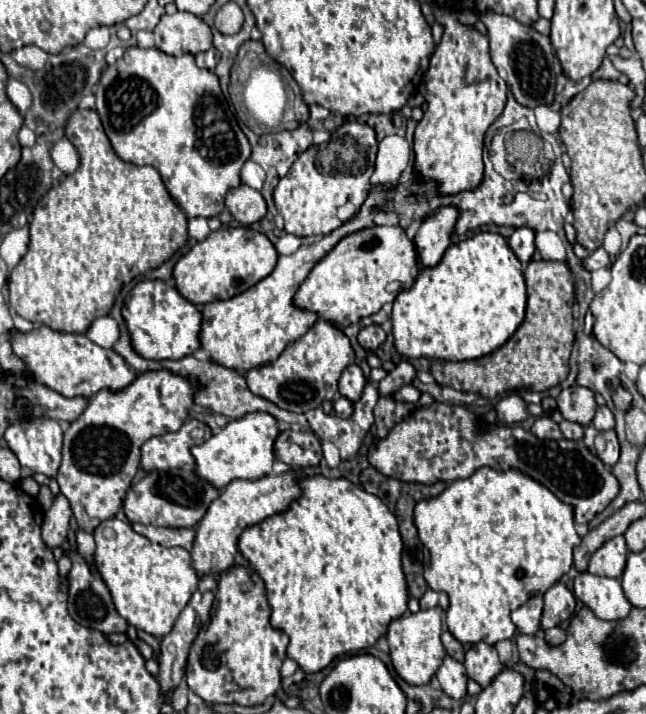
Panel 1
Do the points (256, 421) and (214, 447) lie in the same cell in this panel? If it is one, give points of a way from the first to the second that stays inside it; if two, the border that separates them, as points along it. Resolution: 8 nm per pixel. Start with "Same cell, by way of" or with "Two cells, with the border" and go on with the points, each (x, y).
Same cell, by way of (222, 438)

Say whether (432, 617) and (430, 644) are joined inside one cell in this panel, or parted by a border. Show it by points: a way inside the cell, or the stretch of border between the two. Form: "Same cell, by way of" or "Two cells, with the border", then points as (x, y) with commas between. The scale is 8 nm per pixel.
Same cell, by way of (433, 642)

